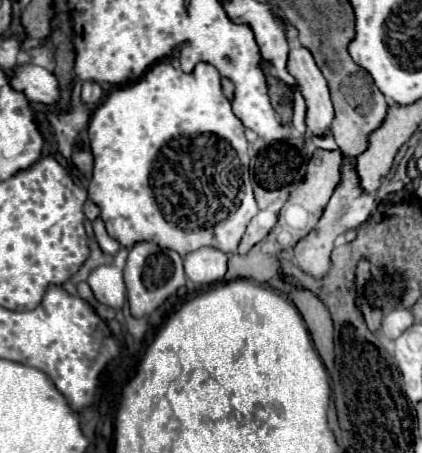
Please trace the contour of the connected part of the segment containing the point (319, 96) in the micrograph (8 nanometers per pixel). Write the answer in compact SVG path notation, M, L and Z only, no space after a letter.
M293 47L289 51L287 71L295 77L297 87L305 99L307 131L315 137L321 137L331 129L331 121L335 117L325 77L305 47Z

